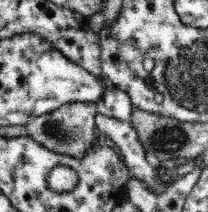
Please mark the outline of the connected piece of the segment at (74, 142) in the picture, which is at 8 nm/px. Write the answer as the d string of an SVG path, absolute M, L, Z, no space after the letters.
M66 102L54 111L30 118L25 125L27 135L54 153L82 159L82 157L94 153L96 145L105 142L96 127L96 117L99 114L97 102Z

